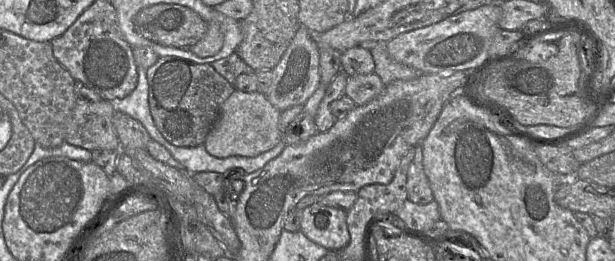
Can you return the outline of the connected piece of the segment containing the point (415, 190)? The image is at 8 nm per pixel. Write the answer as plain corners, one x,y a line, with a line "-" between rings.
417,146
408,169
407,199
415,204
426,205
434,201
432,189
423,168
422,147

